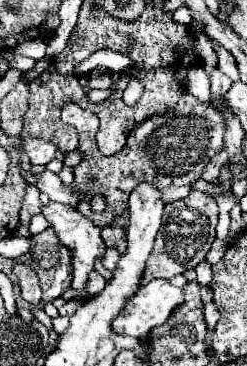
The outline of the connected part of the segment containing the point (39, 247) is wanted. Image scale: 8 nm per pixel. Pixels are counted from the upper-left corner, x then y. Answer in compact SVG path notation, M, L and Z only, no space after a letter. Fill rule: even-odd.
M46 228L42 234L32 236L32 248L28 254L32 254L26 258L30 266L54 268L54 274L50 276L50 288L56 286L56 298L62 292L66 292L72 278L72 270L70 270L72 256L66 250L66 246L62 246L62 242L58 240L52 228Z

